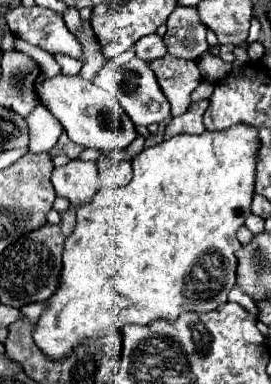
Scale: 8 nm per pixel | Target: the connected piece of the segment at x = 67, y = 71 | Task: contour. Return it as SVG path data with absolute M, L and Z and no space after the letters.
M54 53L52 57L58 61L58 65L62 67L62 73L64 75L74 75L74 73L78 73L82 69L82 63L80 61L76 61L76 59L72 59L72 57L64 55L64 53Z

